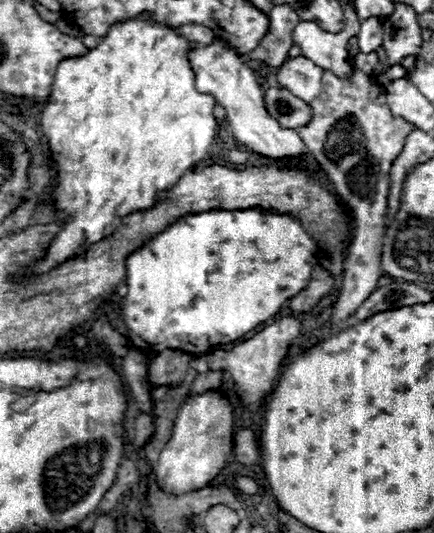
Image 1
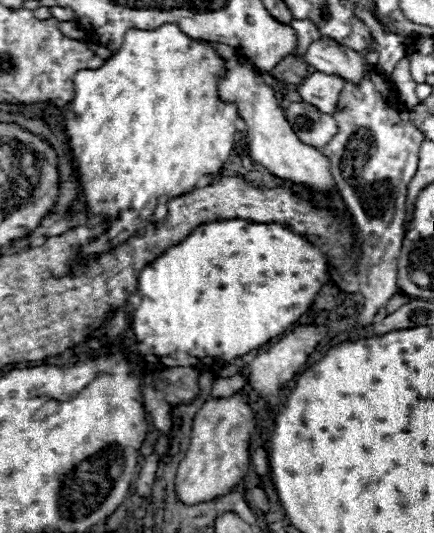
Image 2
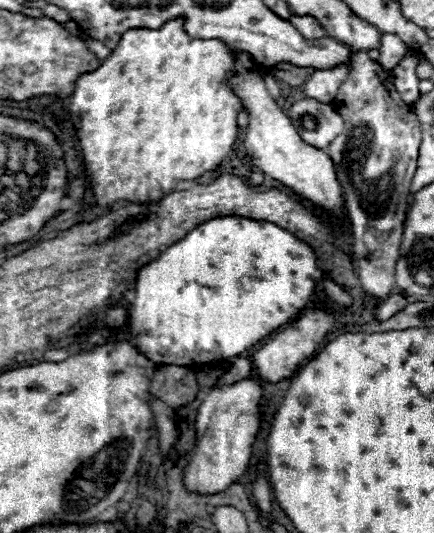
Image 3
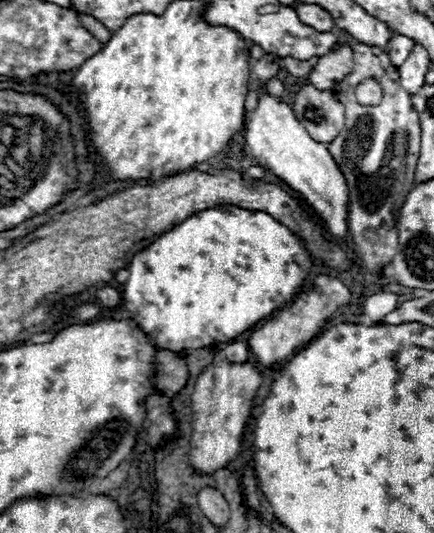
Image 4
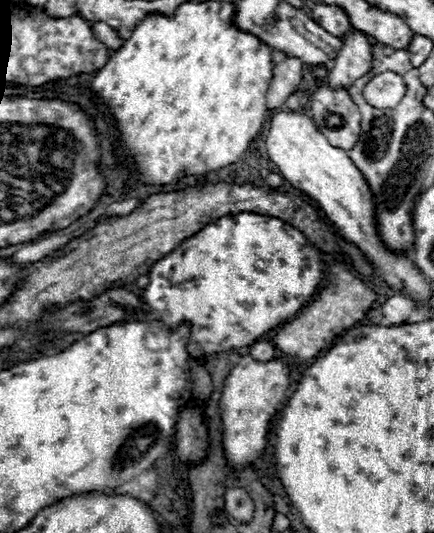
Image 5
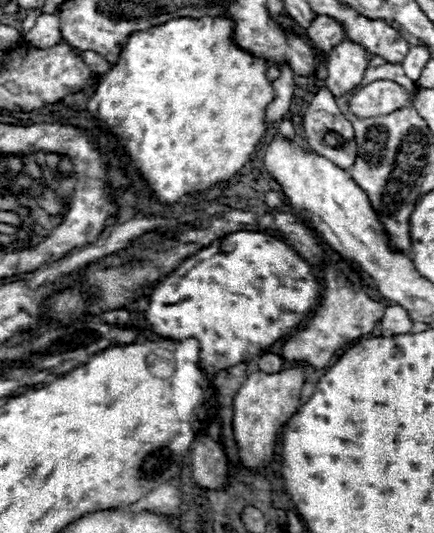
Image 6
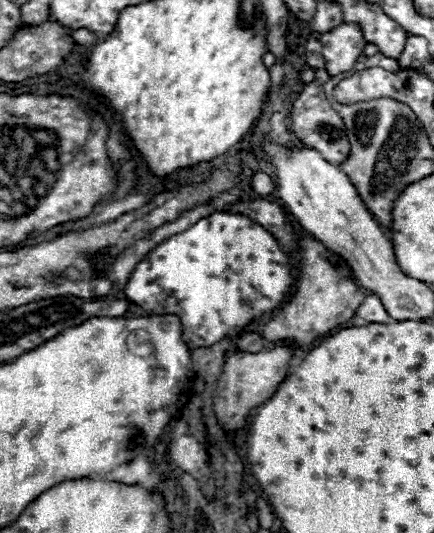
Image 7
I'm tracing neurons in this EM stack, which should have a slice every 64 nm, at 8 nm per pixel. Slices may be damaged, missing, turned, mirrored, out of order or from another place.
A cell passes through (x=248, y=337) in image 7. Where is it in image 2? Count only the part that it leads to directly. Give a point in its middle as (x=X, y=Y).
(x=222, y=389)

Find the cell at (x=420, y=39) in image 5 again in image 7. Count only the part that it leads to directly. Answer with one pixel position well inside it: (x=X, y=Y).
(x=416, y=49)

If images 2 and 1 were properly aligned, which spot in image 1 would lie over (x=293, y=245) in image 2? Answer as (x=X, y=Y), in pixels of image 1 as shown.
(x=277, y=228)

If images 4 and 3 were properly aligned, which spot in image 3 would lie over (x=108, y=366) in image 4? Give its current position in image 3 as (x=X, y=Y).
(x=117, y=381)

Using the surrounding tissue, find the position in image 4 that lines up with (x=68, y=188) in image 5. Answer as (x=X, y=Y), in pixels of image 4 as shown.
(x=49, y=176)

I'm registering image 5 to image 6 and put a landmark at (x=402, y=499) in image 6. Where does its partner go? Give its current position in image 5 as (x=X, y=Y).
(x=389, y=487)

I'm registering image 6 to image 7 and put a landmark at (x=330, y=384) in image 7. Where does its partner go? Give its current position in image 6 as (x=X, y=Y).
(x=353, y=395)

